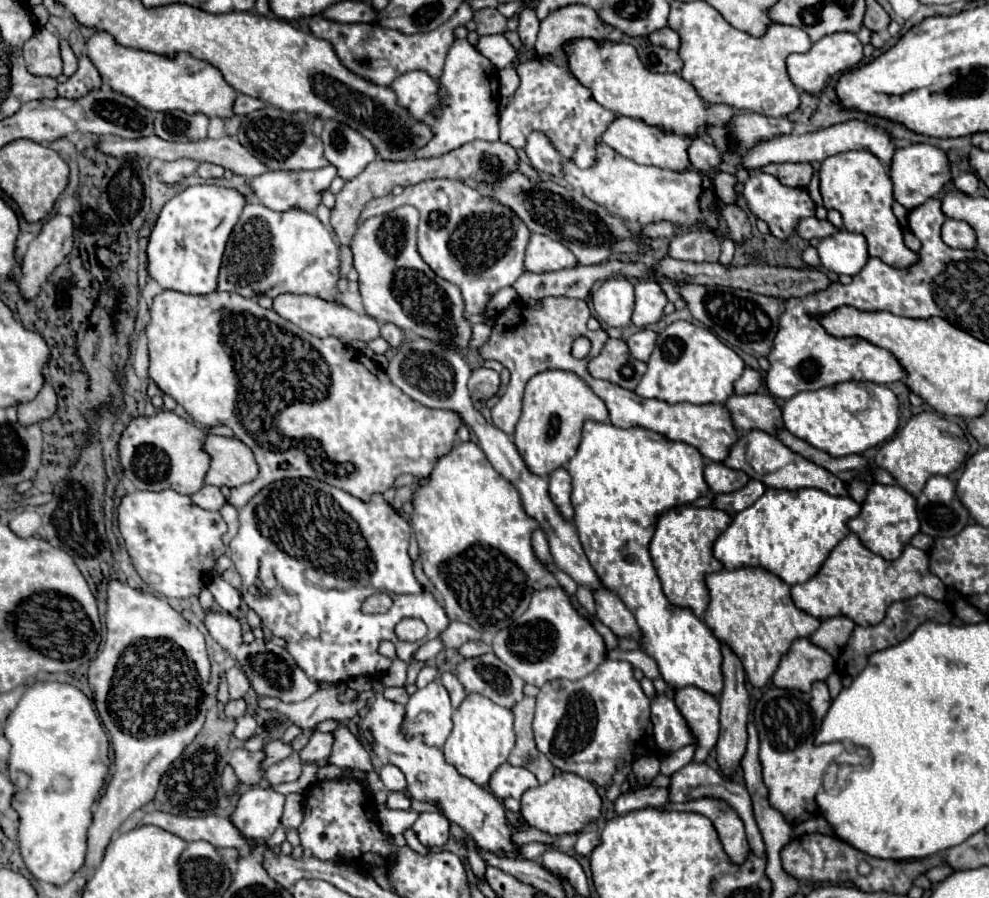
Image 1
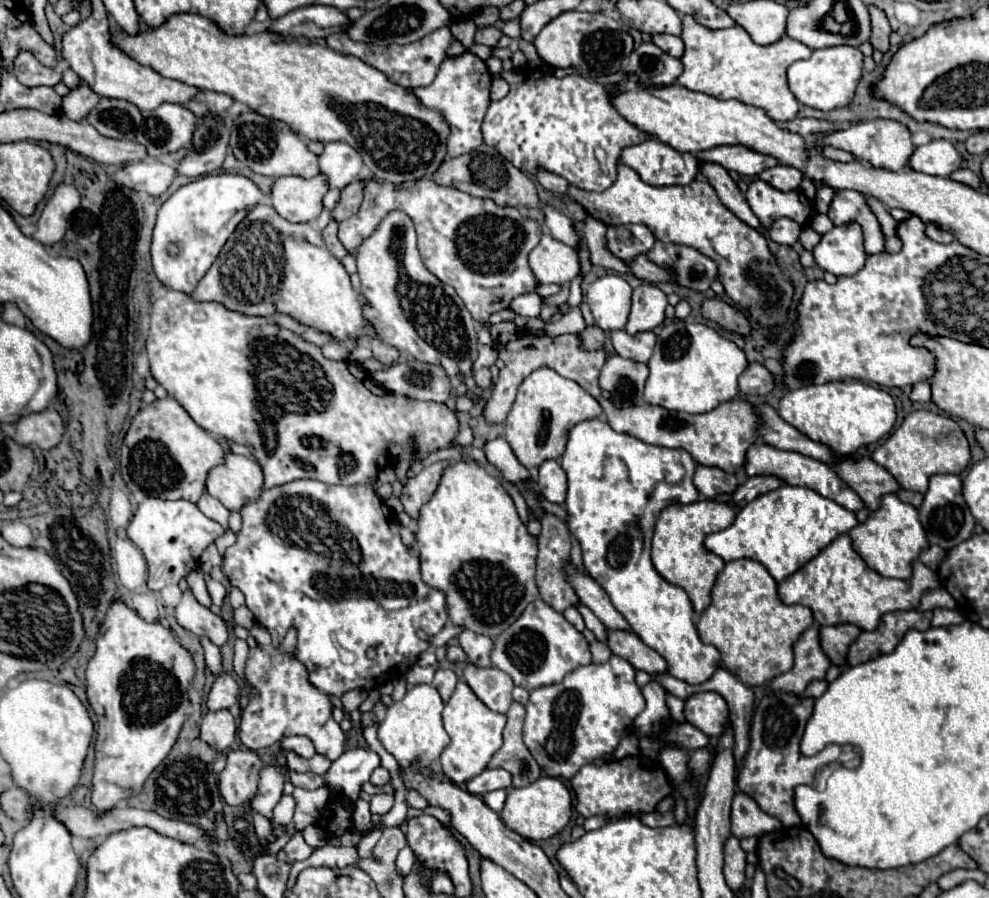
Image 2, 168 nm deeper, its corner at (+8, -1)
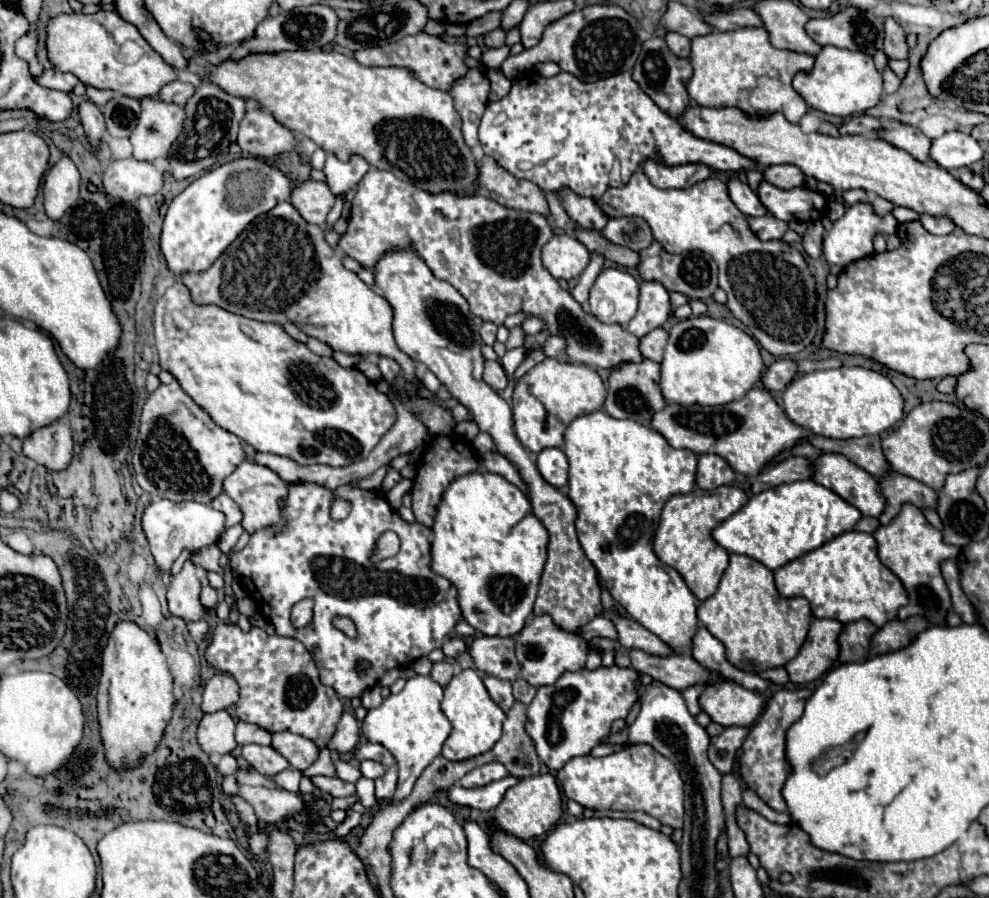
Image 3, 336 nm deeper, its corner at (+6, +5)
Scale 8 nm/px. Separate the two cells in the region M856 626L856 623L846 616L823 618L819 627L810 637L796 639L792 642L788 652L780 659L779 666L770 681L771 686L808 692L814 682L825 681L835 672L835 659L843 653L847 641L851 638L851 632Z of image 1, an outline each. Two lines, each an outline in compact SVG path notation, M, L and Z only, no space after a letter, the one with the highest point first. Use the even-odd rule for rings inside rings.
M846 616L823 618L821 624L809 639L815 646L822 648L834 659L837 659L843 653L847 641L851 638L851 632L854 631L856 626L856 623Z
M809 637L794 640L770 681L771 686L808 692L813 683L835 672L835 659L815 646Z

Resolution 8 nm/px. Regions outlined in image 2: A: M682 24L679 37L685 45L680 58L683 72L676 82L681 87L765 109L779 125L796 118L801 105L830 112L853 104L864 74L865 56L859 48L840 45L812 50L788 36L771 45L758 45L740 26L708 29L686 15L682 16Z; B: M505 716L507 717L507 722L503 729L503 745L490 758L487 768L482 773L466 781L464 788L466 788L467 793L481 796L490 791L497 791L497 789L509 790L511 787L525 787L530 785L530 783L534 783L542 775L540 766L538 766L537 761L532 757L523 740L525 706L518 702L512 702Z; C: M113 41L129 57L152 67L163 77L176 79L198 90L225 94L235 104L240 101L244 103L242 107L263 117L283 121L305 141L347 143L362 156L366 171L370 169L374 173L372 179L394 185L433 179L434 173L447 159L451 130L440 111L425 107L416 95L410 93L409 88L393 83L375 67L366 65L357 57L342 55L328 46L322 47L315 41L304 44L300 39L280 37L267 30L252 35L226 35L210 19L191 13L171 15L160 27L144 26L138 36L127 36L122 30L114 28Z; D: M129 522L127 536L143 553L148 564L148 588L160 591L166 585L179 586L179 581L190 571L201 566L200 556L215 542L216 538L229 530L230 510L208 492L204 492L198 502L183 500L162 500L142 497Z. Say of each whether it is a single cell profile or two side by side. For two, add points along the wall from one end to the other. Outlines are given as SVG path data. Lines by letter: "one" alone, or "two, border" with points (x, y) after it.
A: two, border (813, 50), (807, 58), (792, 62), (786, 69), (789, 91), (801, 104)
B: two, border (487, 768), (503, 768), (511, 776), (512, 786)
C: one
D: two, border (195, 503), (210, 518), (225, 531)

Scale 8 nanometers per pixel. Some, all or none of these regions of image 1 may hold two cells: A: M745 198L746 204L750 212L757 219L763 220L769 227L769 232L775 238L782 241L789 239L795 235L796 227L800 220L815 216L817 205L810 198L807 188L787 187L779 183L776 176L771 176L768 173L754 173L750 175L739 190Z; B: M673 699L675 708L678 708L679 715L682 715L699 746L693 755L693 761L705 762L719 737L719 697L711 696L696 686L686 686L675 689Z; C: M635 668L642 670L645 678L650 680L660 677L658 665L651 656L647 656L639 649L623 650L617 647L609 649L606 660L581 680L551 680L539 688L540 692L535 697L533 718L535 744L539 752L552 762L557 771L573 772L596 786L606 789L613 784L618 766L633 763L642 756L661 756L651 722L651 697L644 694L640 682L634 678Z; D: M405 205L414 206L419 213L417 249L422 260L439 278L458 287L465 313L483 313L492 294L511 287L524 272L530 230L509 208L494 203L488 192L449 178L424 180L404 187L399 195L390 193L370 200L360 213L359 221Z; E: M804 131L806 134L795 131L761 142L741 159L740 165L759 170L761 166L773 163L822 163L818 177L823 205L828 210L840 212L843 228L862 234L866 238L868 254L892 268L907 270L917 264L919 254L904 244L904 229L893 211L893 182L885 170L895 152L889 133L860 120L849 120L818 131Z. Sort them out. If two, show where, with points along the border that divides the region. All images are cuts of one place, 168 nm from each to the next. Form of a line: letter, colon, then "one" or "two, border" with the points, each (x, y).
A: one
B: one
C: two, border (607, 657), (627, 661), (633, 668)
D: one
E: two, border (821, 162), (828, 155), (855, 149), (869, 151), (884, 165)

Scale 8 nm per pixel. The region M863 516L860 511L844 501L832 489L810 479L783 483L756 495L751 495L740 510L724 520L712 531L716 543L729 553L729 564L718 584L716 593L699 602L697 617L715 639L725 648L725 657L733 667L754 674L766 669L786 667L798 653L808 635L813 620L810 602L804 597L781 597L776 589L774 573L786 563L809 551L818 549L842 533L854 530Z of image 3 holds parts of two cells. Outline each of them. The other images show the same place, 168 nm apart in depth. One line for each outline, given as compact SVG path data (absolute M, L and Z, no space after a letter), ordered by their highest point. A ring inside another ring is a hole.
M810 478L751 495L740 510L714 528L712 537L729 554L748 555L773 572L834 537L854 530L862 517L854 505Z
M729 554L729 564L716 593L698 603L697 617L699 624L722 643L725 657L733 667L757 674L773 667L785 668L800 653L813 620L813 613L810 602L804 597L781 597L776 589L774 573L760 561L748 555Z

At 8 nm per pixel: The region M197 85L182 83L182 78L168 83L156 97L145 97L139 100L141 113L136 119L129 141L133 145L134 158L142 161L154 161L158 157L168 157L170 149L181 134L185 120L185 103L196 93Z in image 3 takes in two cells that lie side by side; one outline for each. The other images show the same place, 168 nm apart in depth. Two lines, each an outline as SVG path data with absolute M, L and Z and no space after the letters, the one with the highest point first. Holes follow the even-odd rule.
M179 78L162 87L158 97L162 99L162 101L167 101L167 103L176 103L176 105L185 107L188 99L196 93L196 88L196 83L193 85L190 85L190 83L182 83L182 78Z
M158 96L142 98L139 103L141 113L129 137L134 158L154 161L168 157L184 127L185 107L162 101Z

